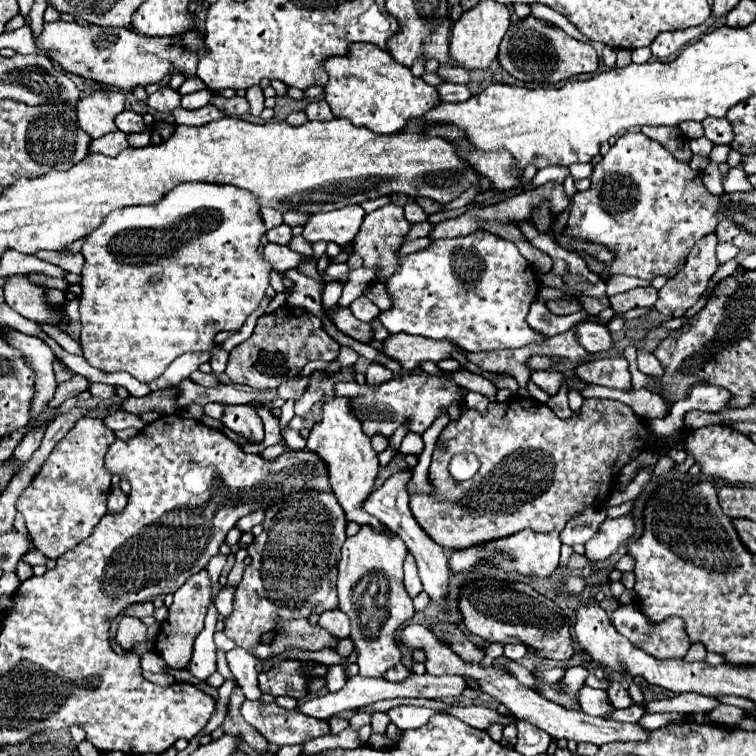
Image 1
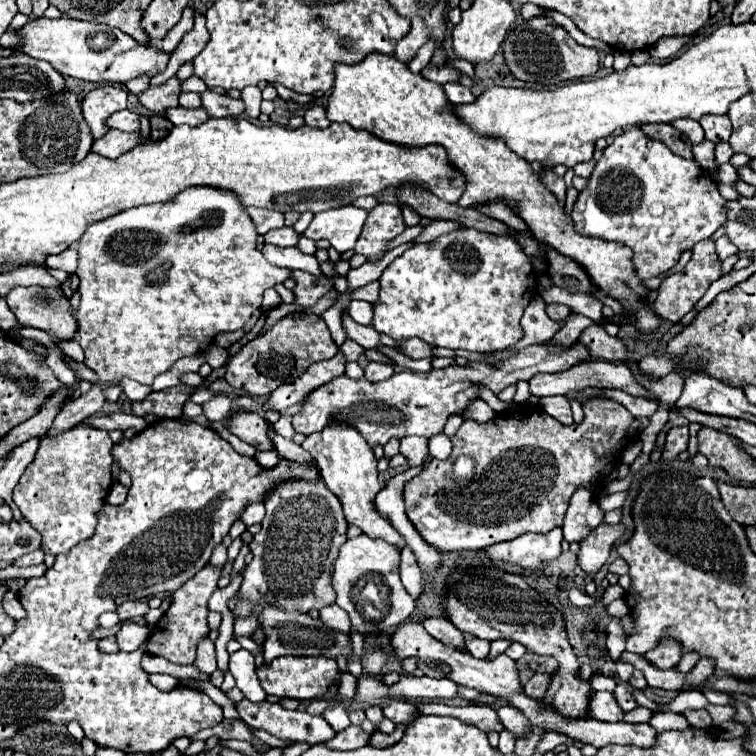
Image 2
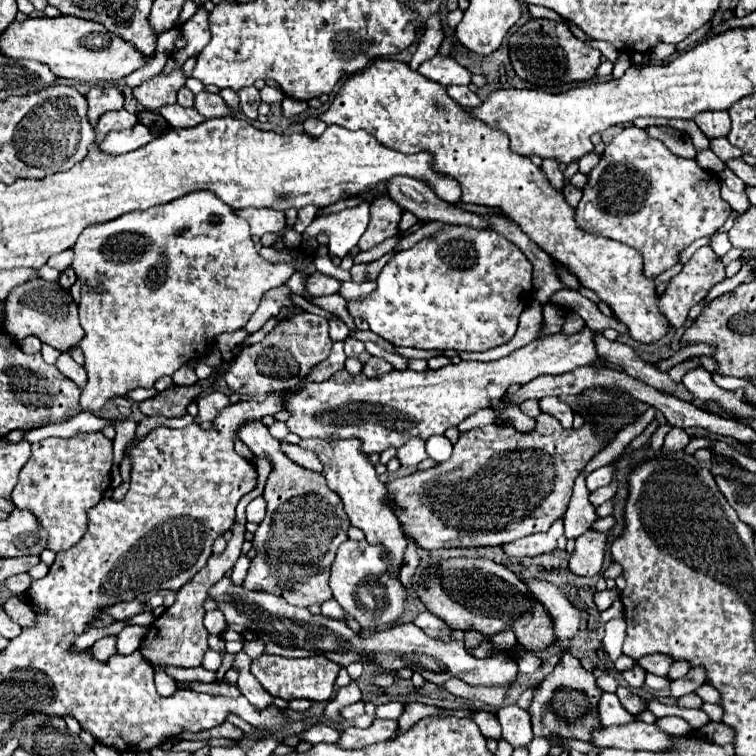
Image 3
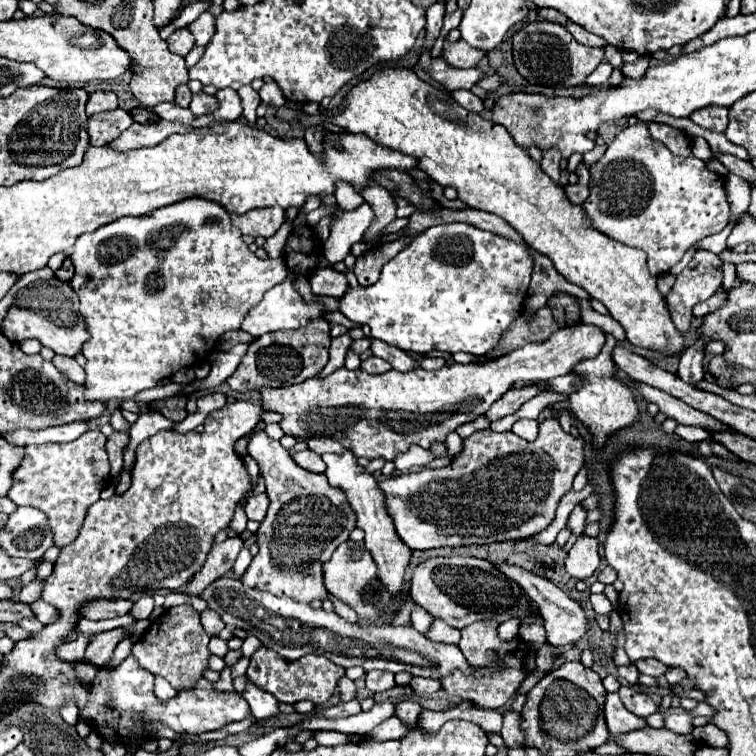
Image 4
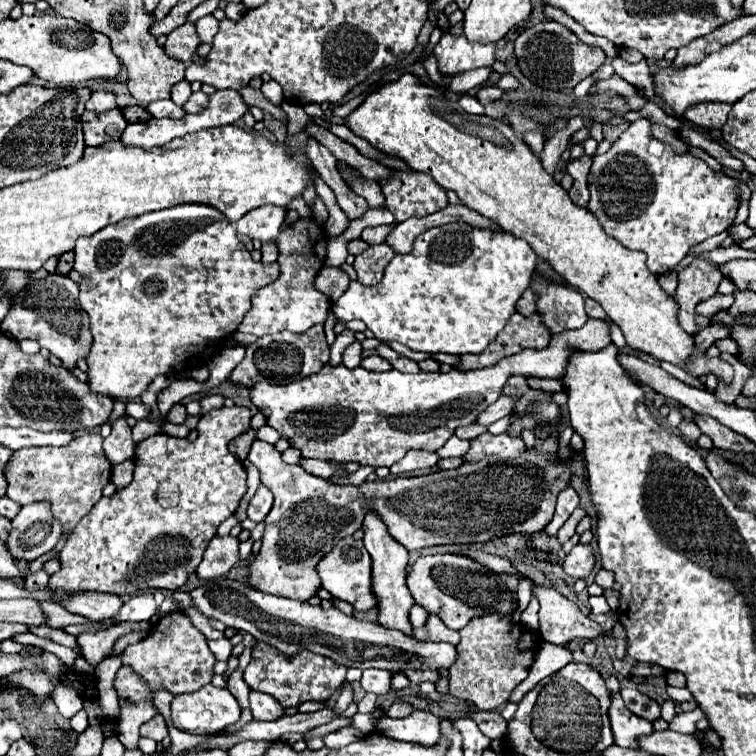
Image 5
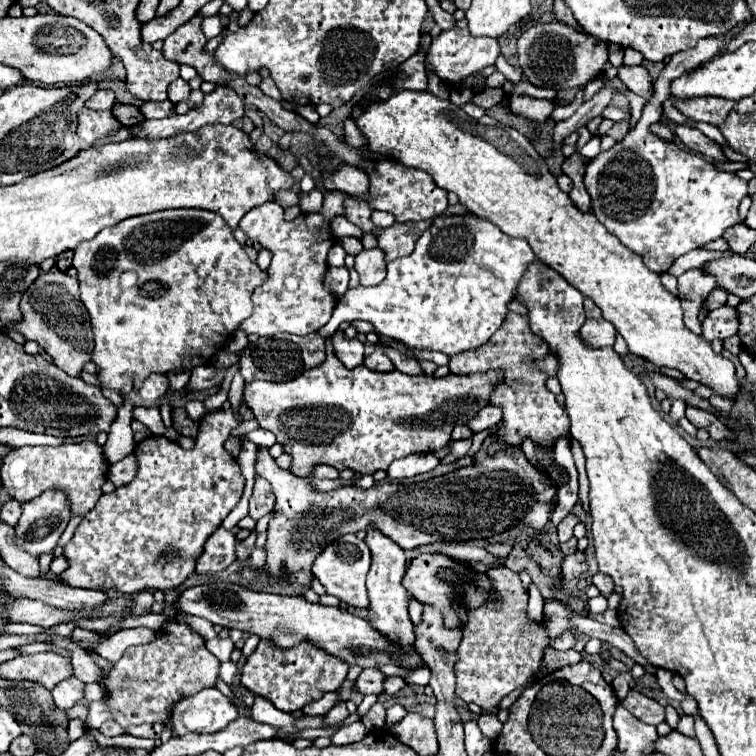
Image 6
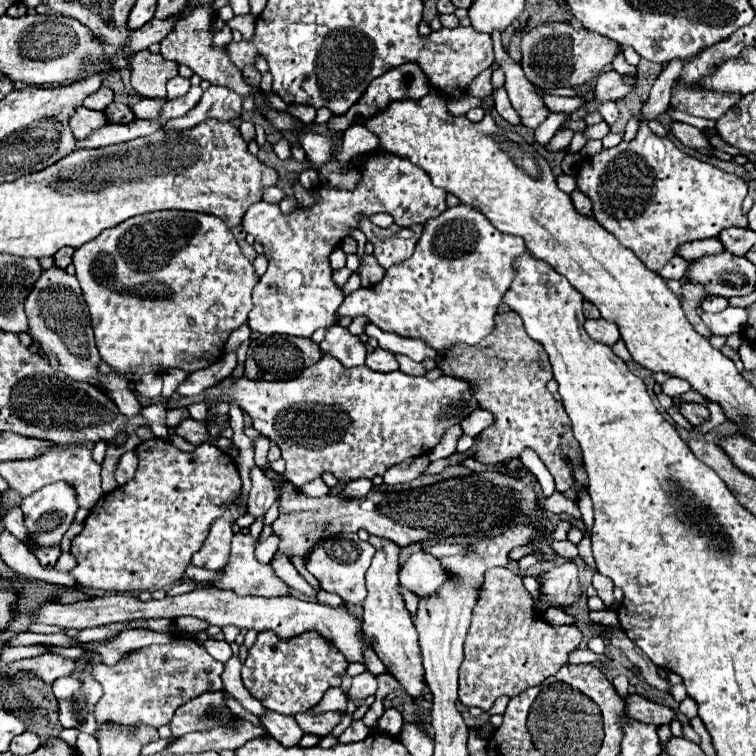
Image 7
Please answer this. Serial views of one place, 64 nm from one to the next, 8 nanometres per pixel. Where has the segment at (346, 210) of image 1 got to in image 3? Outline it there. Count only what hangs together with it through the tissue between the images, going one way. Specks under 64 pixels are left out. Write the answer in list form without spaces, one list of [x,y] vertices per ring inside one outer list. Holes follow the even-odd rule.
[[[362,202],[354,208],[346,208],[338,214],[330,214],[330,216],[322,216],[316,218],[304,232],[304,238],[314,238],[320,232],[326,232],[330,242],[328,242],[328,254],[344,258],[360,240],[360,236],[364,234],[366,226],[368,226],[368,202]]]

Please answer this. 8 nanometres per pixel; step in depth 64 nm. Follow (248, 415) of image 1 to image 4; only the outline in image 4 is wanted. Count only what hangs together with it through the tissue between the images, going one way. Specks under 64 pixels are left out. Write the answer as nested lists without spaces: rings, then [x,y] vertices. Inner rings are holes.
[[[264,430],[248,436],[248,454],[258,462],[260,474],[266,484],[270,508],[258,528],[260,552],[242,576],[250,588],[270,592],[274,596],[294,598],[296,602],[310,604],[312,600],[326,600],[322,564],[332,556],[338,544],[346,542],[356,528],[356,514],[352,512],[344,490],[332,488],[324,474],[314,474],[300,468],[280,446],[270,440]]]

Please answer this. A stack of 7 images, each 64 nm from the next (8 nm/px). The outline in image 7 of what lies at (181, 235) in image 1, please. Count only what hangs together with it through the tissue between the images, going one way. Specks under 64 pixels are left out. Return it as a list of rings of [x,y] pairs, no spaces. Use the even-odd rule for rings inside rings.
[[[164,210],[136,216],[74,252],[76,278],[88,304],[96,348],[122,378],[138,382],[148,372],[180,368],[196,372],[212,366],[232,330],[248,320],[252,288],[258,282],[252,262],[240,252],[234,234],[216,216],[184,210]]]

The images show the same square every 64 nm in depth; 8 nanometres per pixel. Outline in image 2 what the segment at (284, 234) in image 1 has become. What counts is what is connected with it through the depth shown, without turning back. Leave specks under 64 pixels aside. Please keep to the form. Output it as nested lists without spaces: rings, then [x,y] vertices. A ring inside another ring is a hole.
[[[278,228],[278,230],[272,230],[264,236],[264,242],[266,244],[274,244],[274,246],[296,246],[298,244],[298,234],[294,232],[294,228]]]

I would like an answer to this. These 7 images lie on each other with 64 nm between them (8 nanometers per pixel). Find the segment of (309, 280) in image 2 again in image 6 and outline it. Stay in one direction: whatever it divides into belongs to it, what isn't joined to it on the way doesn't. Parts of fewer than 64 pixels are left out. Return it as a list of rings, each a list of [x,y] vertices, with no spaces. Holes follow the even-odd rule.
[[[328,268],[326,272],[326,286],[342,296],[348,290],[348,268]]]

